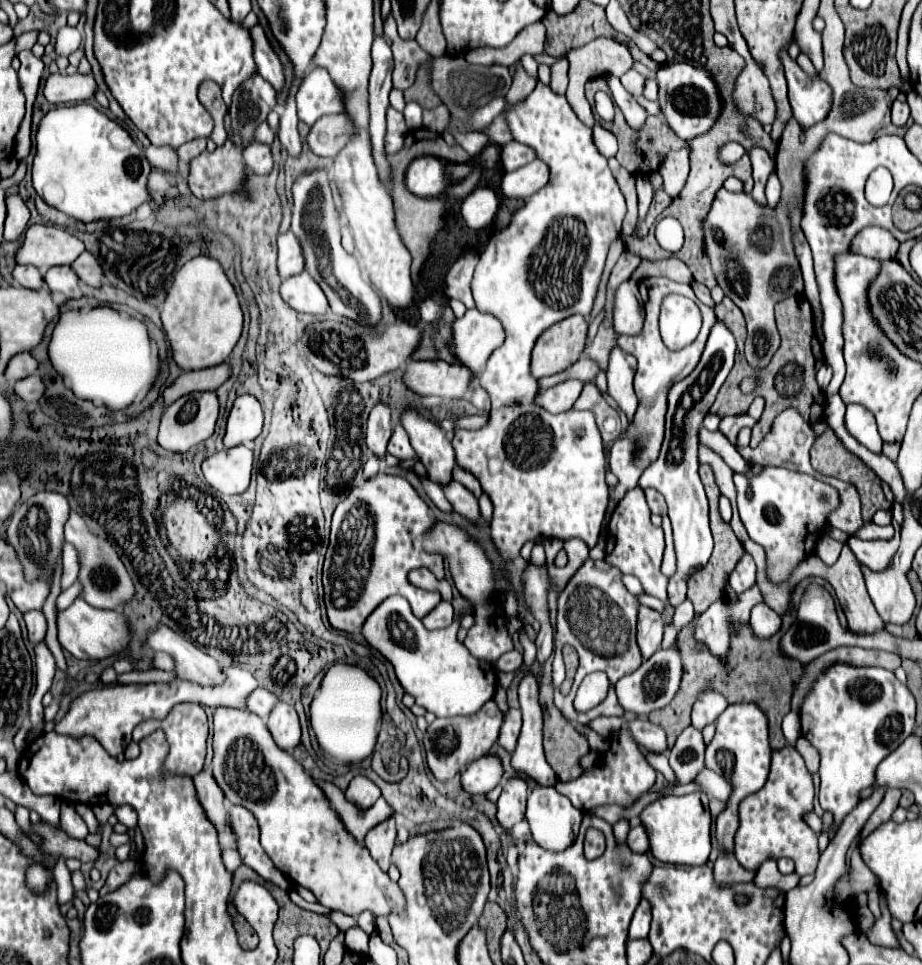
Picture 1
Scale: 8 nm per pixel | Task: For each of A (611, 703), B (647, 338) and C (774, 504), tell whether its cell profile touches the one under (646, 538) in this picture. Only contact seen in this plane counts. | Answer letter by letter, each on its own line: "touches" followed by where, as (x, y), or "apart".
A: touches (612, 566)
B: touches (625, 494)
C: apart

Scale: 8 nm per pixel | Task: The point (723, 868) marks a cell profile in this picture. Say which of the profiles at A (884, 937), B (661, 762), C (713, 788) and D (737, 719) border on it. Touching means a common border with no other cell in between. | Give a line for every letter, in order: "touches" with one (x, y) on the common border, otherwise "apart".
A: apart
B: apart
C: apart
D: touches (725, 851)

